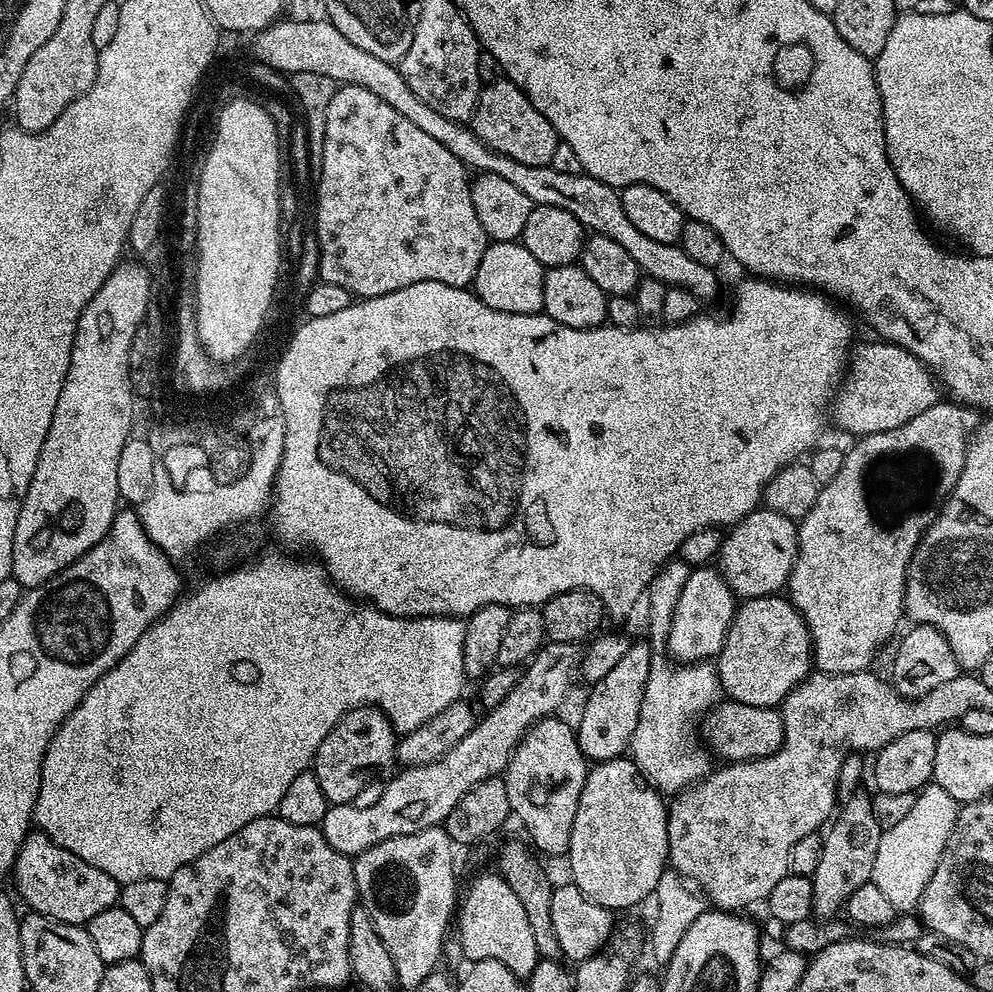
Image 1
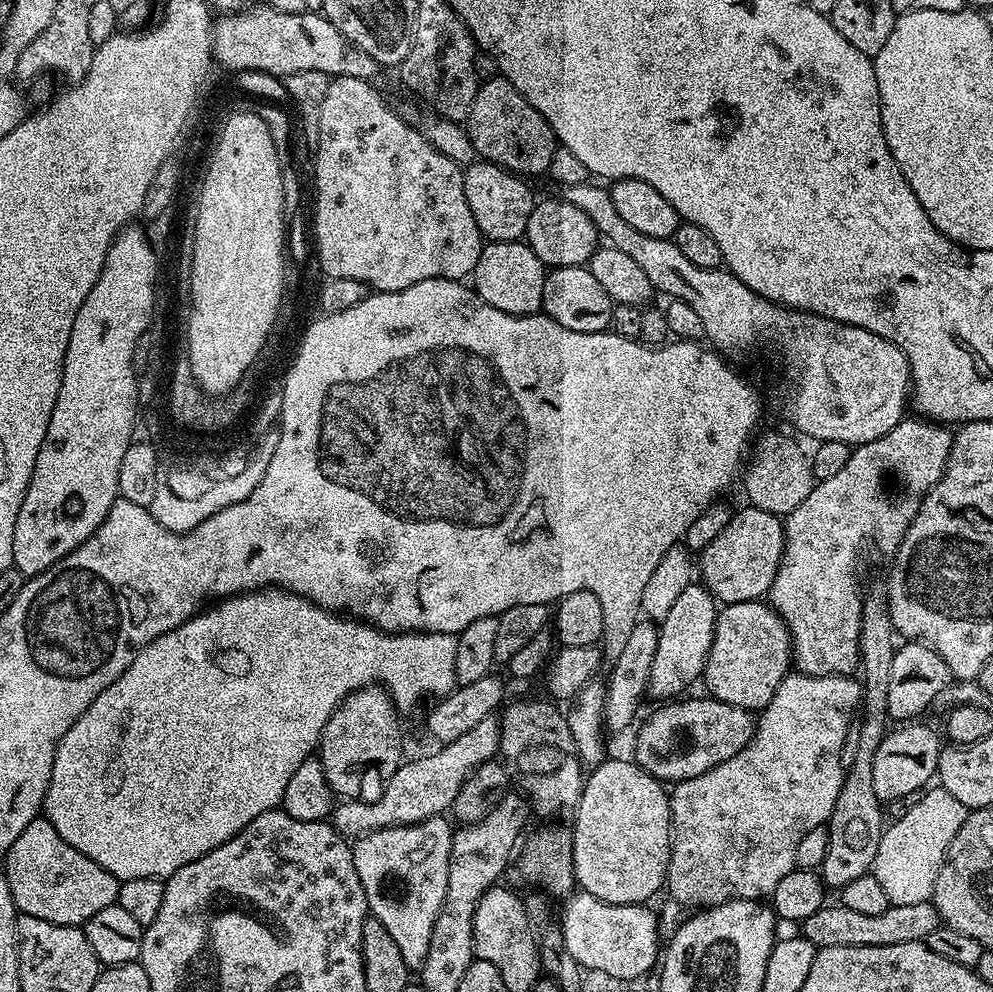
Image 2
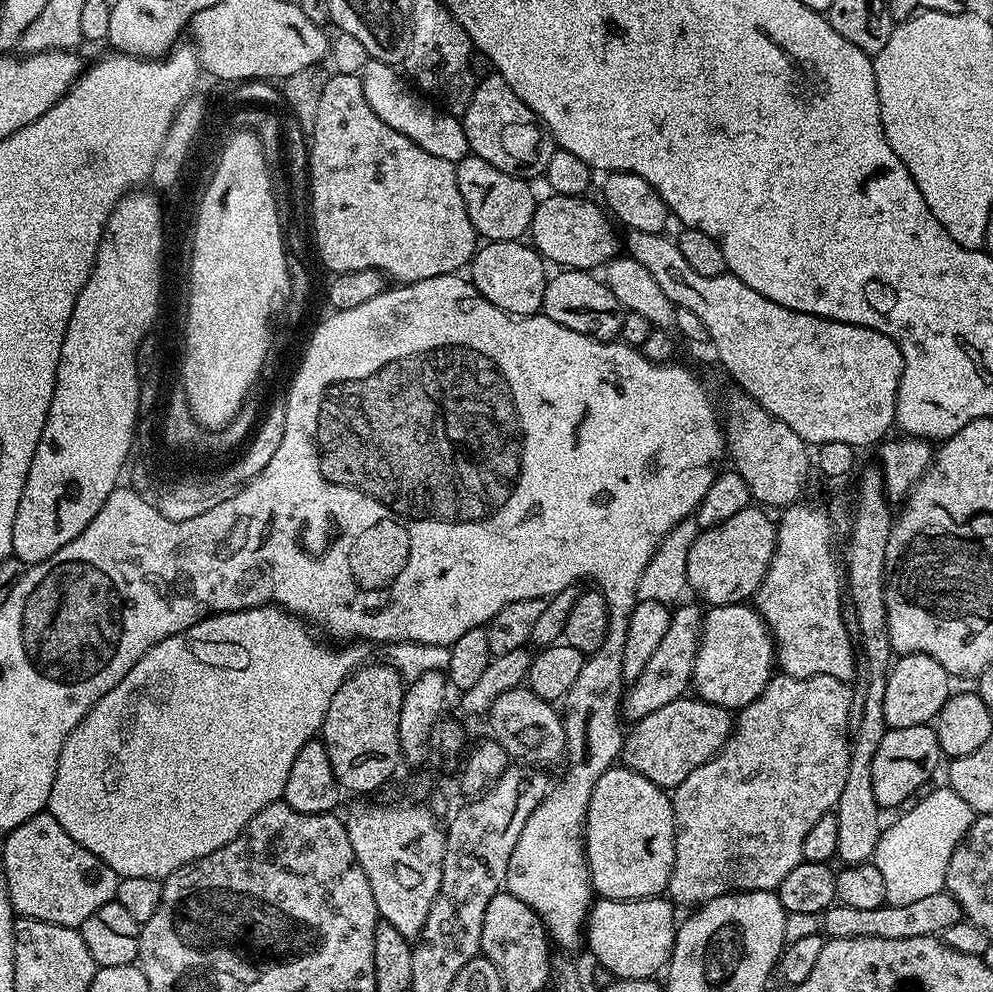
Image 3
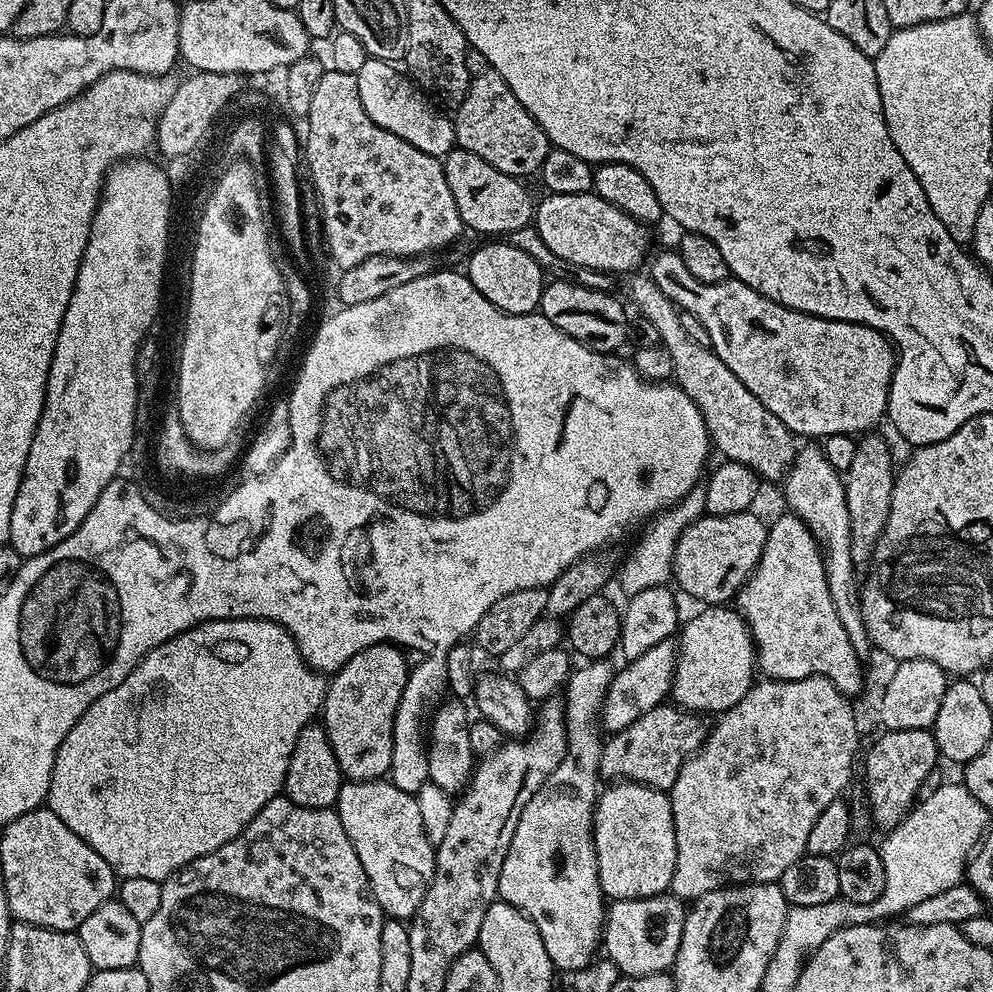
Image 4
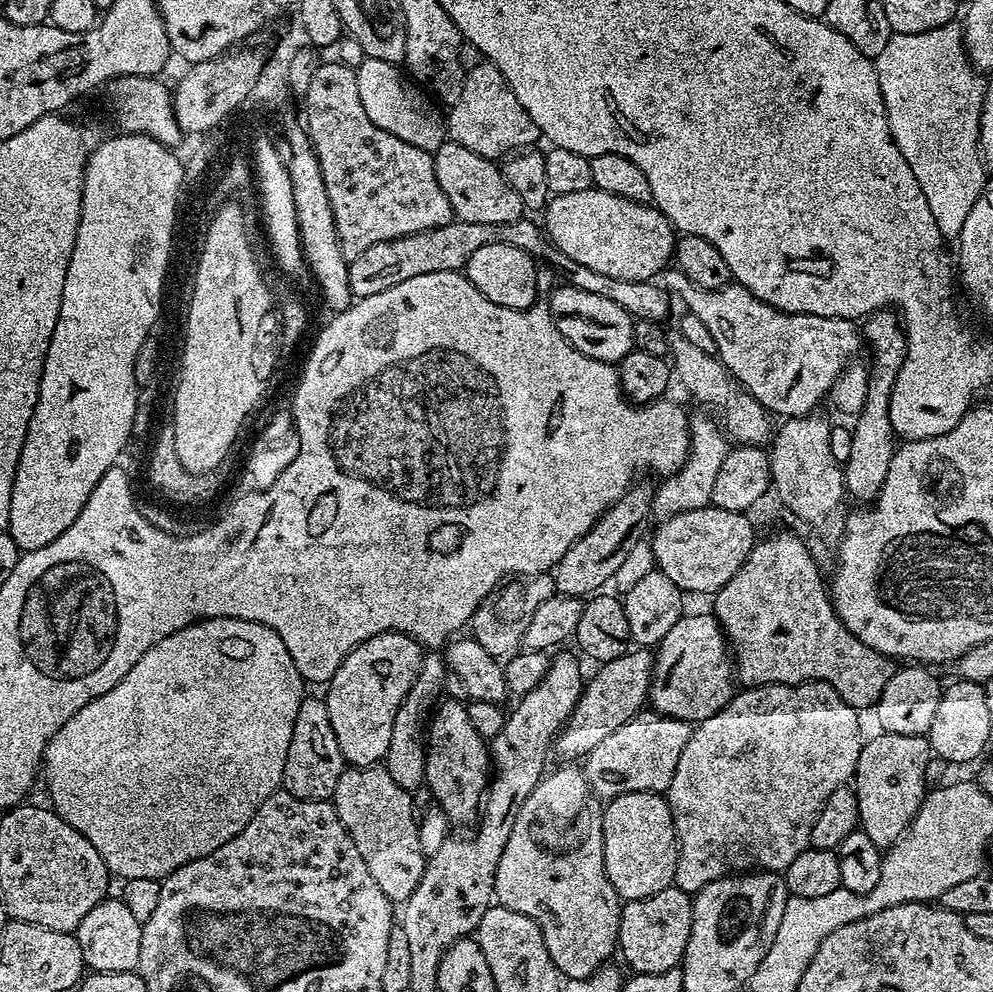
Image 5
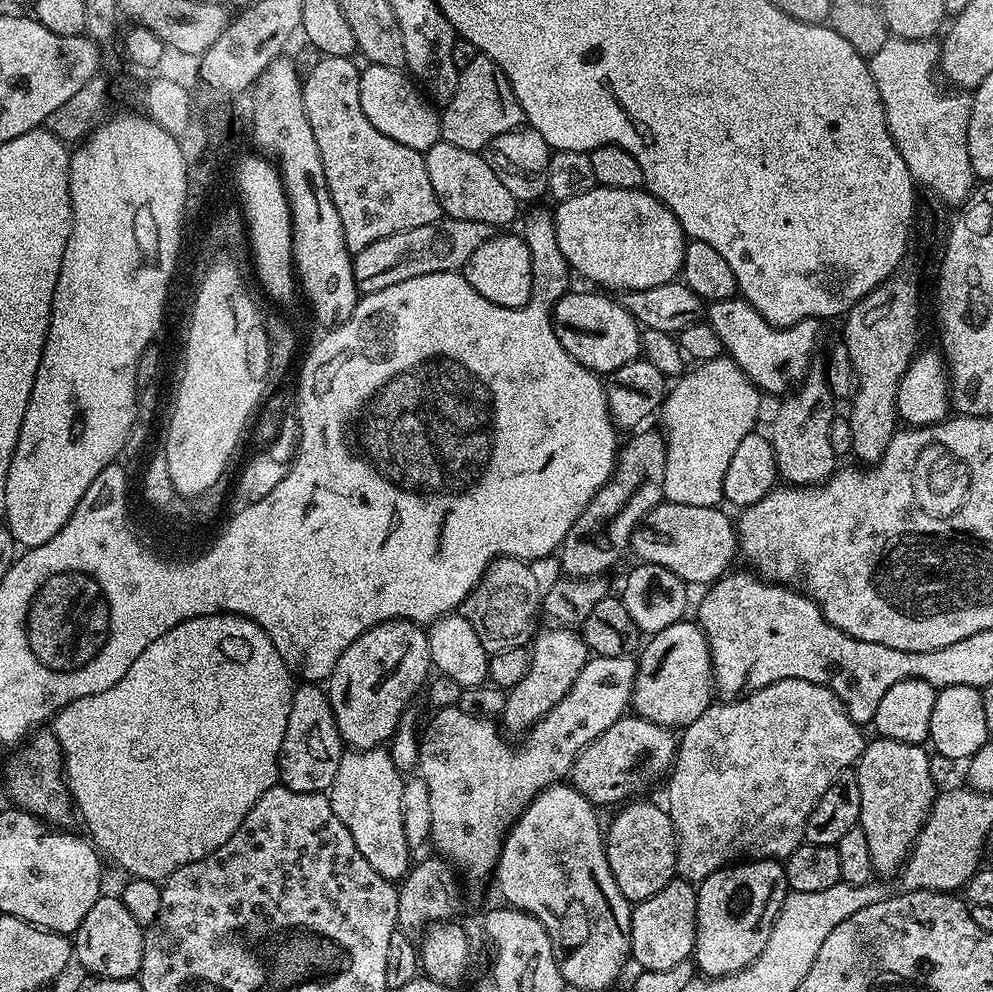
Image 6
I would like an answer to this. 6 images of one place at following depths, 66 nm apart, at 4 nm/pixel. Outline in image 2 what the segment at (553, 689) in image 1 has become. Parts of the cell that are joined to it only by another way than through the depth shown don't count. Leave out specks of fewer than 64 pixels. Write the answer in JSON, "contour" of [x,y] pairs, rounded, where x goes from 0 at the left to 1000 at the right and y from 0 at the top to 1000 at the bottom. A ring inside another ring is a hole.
{"contour":[[[498,721],[485,724],[477,736],[469,736],[465,744],[441,754],[441,758],[404,769],[397,781],[390,783],[382,804],[370,810],[367,804],[350,804],[334,816],[332,830],[347,845],[362,845],[377,836],[393,832],[419,831],[448,820],[463,799],[465,788],[481,772],[496,765],[504,753],[504,726]]]}

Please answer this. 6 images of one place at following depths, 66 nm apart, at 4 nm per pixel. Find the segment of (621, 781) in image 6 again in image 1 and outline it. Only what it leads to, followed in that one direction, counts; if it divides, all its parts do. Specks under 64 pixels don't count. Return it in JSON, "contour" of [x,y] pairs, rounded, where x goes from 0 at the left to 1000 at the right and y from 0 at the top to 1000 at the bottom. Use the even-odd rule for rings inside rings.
{"contour":[[[730,705],[717,717],[709,719],[707,746],[716,761],[726,762],[726,767],[762,766],[782,758],[790,750],[790,723],[781,714],[751,712],[742,706]]]}

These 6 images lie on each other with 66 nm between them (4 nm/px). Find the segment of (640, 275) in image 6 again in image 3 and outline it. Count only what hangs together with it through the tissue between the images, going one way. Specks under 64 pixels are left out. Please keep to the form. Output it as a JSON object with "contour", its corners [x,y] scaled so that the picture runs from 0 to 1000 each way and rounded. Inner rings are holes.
{"contour":[[[552,196],[549,202],[547,199],[541,205],[534,242],[549,263],[556,265],[557,262],[568,272],[600,272],[622,257],[617,223],[610,217],[609,211],[600,206],[595,206],[592,200],[559,196]]]}

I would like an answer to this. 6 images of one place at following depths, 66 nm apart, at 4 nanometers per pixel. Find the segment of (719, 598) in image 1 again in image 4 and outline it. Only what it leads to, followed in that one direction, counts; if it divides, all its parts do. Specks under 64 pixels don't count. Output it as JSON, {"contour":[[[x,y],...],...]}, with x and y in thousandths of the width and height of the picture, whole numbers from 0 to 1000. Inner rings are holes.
{"contour":[[[677,643],[663,647],[663,651],[655,651],[651,659],[631,666],[627,670],[629,673],[617,680],[606,715],[606,734],[609,739],[619,740],[630,736],[630,732],[642,728],[647,720],[655,720],[655,716],[674,705],[677,680],[681,674],[682,652],[682,646]]]}

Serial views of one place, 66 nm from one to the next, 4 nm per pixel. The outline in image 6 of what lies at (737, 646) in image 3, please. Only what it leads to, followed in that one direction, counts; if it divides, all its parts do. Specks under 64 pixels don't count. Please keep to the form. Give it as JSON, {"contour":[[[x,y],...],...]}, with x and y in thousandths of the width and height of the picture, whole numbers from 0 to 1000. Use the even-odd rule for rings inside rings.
{"contour":[[[690,623],[671,631],[671,635],[660,638],[654,645],[657,646],[654,649],[652,646],[642,657],[635,717],[648,726],[654,726],[668,734],[678,736],[693,734],[702,724],[707,724],[709,717],[719,708],[717,664],[713,654],[713,644],[709,642],[704,628]]]}

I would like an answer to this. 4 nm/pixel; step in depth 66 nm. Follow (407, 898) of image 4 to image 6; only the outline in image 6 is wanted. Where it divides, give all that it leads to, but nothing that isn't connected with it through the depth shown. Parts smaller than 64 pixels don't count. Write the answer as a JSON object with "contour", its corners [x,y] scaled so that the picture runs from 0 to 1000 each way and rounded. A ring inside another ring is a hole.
{"contour":[[[390,753],[350,756],[340,768],[340,780],[332,795],[336,821],[340,821],[344,833],[352,837],[356,853],[361,853],[365,865],[385,881],[385,885],[402,889],[413,874],[411,867],[411,835],[407,832],[407,786],[398,774]]]}

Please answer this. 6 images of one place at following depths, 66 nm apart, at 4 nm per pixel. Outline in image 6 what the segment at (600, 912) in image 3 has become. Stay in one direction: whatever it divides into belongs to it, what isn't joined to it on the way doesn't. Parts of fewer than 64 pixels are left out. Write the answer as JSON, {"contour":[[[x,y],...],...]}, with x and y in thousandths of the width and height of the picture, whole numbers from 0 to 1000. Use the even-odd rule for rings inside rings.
{"contour":[[[679,885],[663,901],[644,908],[636,916],[634,929],[635,967],[645,971],[648,979],[675,978],[675,974],[683,974],[683,970],[694,967],[701,954],[701,895],[692,887]]]}

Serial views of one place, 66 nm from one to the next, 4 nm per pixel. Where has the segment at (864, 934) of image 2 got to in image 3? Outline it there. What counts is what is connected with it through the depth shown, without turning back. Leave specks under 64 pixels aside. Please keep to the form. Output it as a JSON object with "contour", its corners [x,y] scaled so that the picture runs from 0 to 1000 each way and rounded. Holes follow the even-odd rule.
{"contour":[[[956,899],[936,901],[924,909],[915,909],[912,913],[900,913],[892,910],[884,917],[859,917],[845,909],[826,920],[824,935],[834,948],[844,946],[928,946],[930,944],[947,944],[953,933],[969,926],[967,910]]]}

